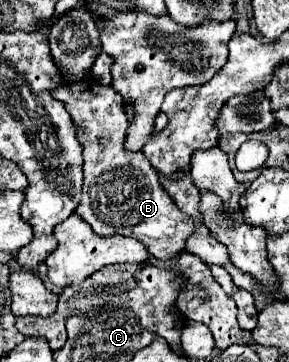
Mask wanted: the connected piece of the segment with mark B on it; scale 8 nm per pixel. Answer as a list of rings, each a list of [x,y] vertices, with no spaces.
[[[84,80],[60,86],[52,92],[52,96],[64,102],[76,122],[78,140],[84,146],[82,200],[74,214],[84,218],[84,222],[88,222],[98,236],[122,234],[136,238],[158,260],[170,260],[182,252],[186,238],[194,232],[192,218],[180,212],[164,188],[160,188],[158,176],[154,174],[156,170],[142,150],[126,150],[124,142],[128,120],[122,112],[122,94],[96,80]]]

